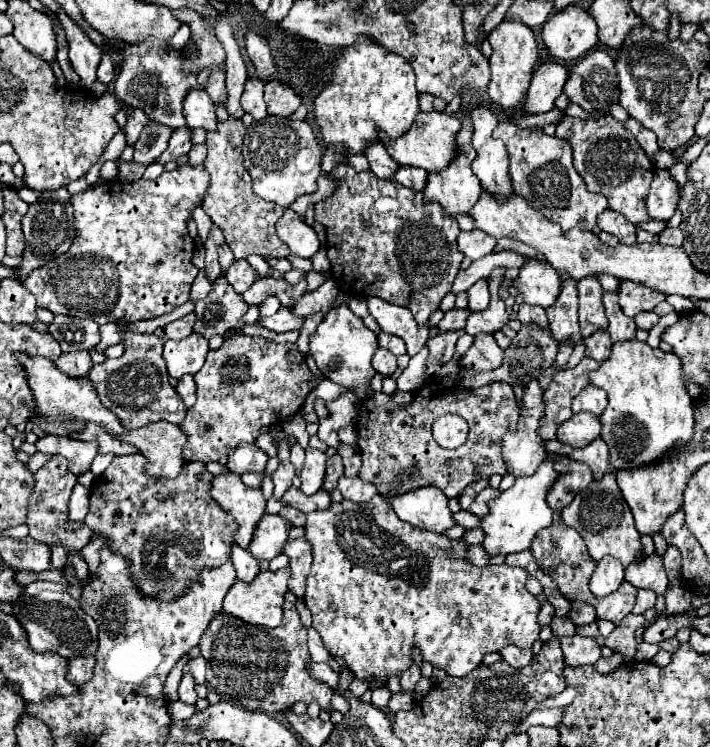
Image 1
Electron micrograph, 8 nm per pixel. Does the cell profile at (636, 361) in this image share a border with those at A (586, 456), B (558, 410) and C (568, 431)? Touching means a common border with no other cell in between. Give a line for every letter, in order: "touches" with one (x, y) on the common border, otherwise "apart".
A: touches (608, 452)
B: touches (591, 371)
C: touches (600, 426)

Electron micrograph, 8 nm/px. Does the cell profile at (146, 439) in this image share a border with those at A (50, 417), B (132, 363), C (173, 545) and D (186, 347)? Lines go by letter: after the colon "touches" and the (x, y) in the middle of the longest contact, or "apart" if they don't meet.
A: touches (123, 441)
B: touches (153, 422)
C: touches (156, 477)
D: apart

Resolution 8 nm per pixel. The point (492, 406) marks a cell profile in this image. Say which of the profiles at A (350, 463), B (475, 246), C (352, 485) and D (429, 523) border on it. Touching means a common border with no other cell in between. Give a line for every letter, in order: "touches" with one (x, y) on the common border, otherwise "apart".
A: touches (360, 459)
B: apart
C: touches (369, 482)
D: touches (421, 486)

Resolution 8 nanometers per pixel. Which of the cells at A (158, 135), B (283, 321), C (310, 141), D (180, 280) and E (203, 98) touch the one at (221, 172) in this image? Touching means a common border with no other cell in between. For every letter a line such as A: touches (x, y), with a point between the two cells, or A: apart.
A: apart
B: apart
C: touches (251, 177)
D: touches (208, 183)
E: touches (216, 127)

